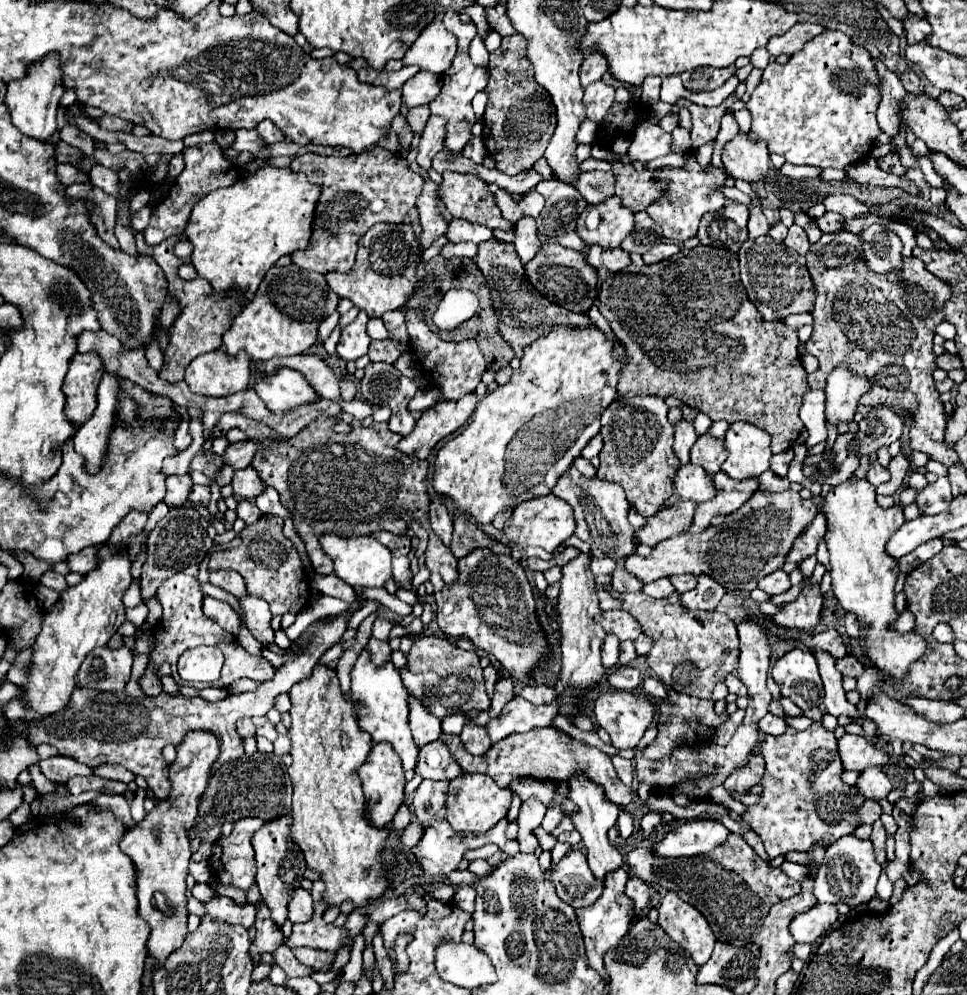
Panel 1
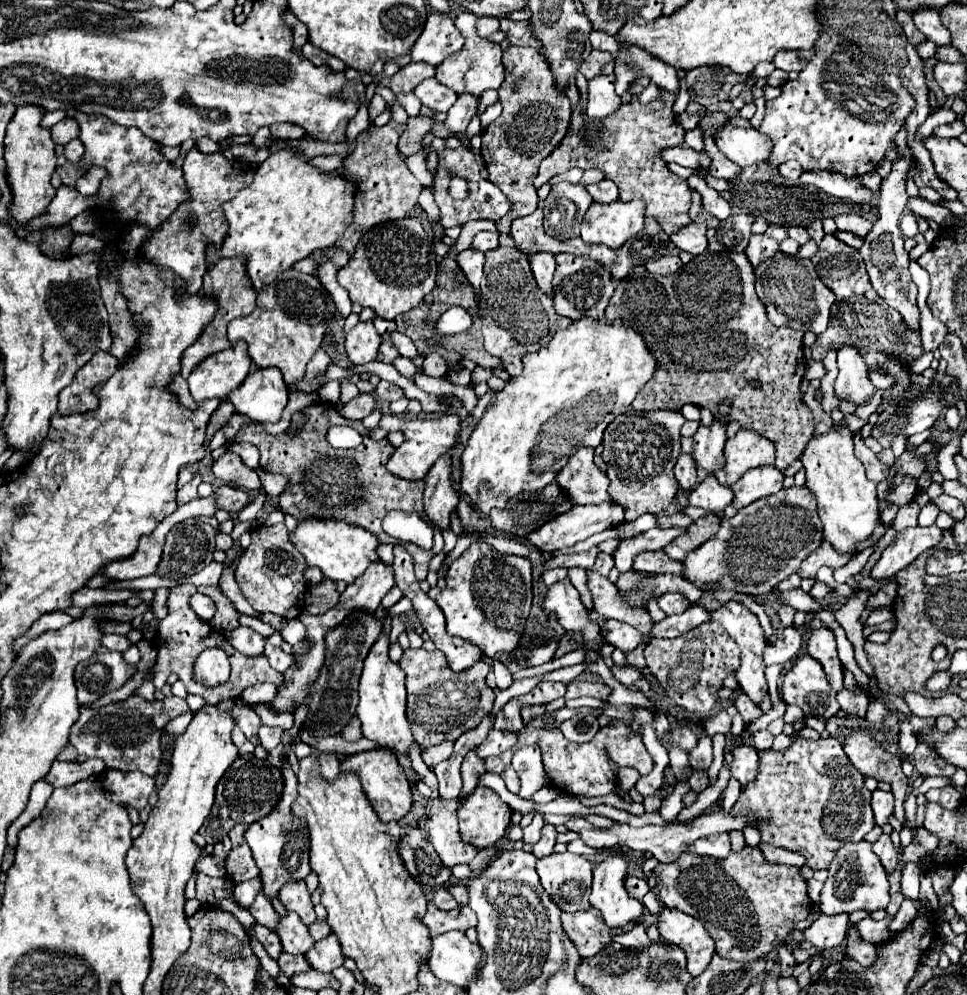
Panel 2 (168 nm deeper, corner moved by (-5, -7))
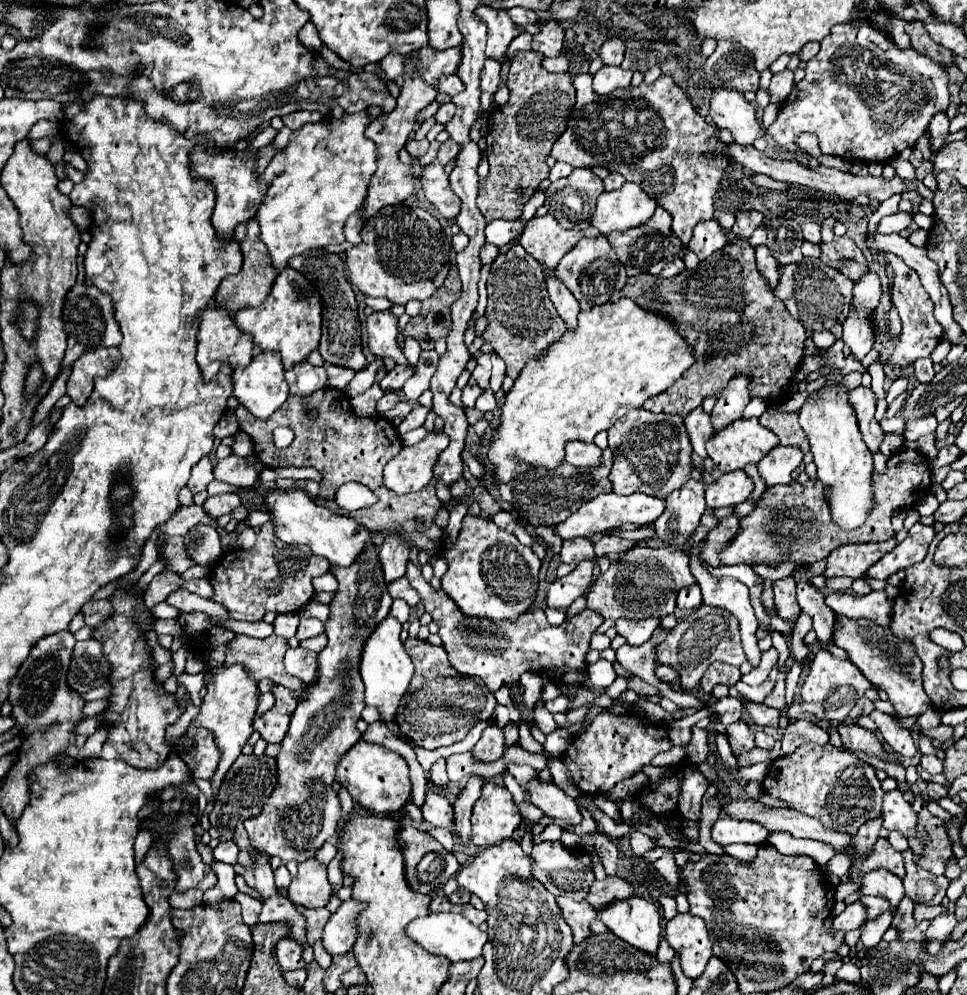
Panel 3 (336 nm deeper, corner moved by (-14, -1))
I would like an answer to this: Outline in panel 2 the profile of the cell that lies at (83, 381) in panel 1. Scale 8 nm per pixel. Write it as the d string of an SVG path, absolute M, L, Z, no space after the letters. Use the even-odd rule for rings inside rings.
M99 351L85 367L79 369L75 381L59 393L59 415L95 411L99 407L99 397L95 393L95 387L105 383L117 369L119 369L117 359L105 351ZM75 397L79 405L71 403Z

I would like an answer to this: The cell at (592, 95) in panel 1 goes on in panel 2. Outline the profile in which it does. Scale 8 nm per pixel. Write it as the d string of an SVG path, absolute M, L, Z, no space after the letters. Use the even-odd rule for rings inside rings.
M595 77L589 81L589 103L587 103L587 117L603 121L605 117L613 115L621 99L613 89L613 77Z

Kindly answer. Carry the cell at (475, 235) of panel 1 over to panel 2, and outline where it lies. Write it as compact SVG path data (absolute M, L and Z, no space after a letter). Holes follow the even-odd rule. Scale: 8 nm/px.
M481 231L481 233L477 233L477 235L475 235L471 249L485 253L485 251L489 251L489 249L495 249L495 245L499 245L499 241L497 241L497 233Z

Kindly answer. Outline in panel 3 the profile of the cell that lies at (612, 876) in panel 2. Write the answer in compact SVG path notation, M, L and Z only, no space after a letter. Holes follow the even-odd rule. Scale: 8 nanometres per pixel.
M630 897L600 911L600 919L610 933L618 935L646 955L656 955L660 943L660 917L654 903Z

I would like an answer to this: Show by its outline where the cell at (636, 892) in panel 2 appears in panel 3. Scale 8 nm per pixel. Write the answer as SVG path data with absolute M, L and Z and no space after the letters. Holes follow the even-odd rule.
M606 877L604 881L594 881L590 885L586 901L596 911L602 911L610 903L614 903L614 899L622 901L622 899L628 899L628 897L632 897L632 887L630 887L628 881L624 881L620 877Z

